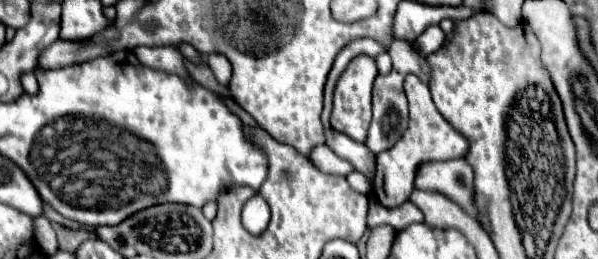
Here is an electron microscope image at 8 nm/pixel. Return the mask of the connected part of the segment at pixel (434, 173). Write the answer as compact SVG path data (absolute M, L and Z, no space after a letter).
M464 158L422 164L416 174L416 188L448 196L448 200L458 204L464 212L468 212L468 216L474 216L474 220L480 224L480 214L472 204L474 172Z

